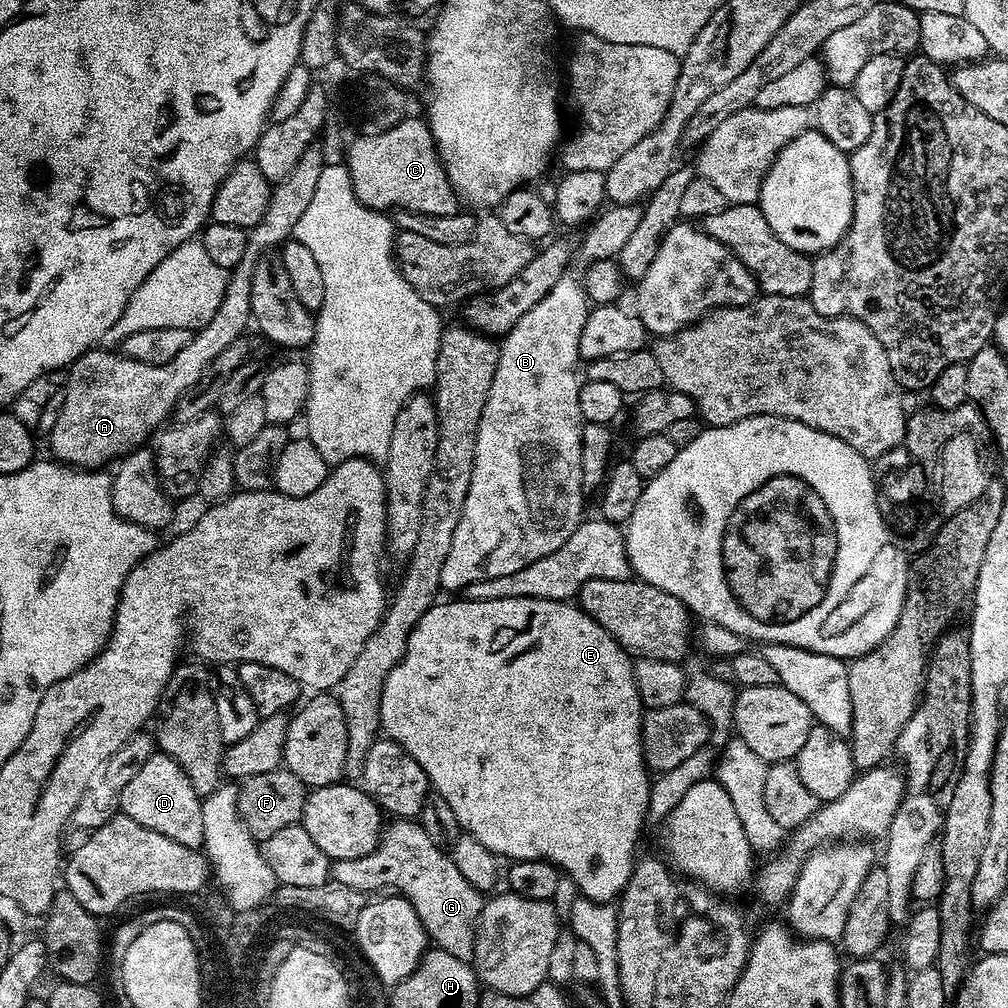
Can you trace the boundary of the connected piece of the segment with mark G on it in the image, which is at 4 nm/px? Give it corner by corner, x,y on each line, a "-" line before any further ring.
396,818
385,827
380,844
370,854
333,863
331,879
365,894
395,890
411,902
433,945
454,958
471,961
476,955
476,928
485,897
466,878
445,849
430,842
426,830
412,818

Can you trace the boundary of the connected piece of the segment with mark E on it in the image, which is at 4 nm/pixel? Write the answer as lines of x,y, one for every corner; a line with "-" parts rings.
448,598
445,604
437,602
432,605
430,610
426,610
426,614
422,614
418,626
414,626
414,630
410,634
410,642
406,646
406,654
394,666
394,670
390,670
390,678
386,678
386,686
382,686
380,727
387,739
392,740
398,746
402,746
406,750
406,754
410,754
410,758
414,758
414,762
418,762
418,766
422,766
426,778
430,781
431,791
435,795
446,798
446,803
454,810
454,815
458,817
461,829
467,835
478,838
478,842
482,842
482,846
486,846
496,857
503,858
508,862
515,862
517,860
549,860
550,863
555,864
557,868
566,873
567,879
569,876
580,887
579,895
583,899
594,900
598,904
607,904
615,901
624,890
628,874
632,870
634,857
637,855
636,843
640,840
640,827
646,824
648,814
650,773
647,764
644,762
644,747
642,746
642,738
640,737
640,727
644,721
646,709
638,698
638,690
636,689
634,674
632,673
633,663
633,657
624,651
623,646
610,633
602,630
602,626
598,626
598,622
594,622
594,618
590,618
579,606
567,600
547,600
546,598
465,600
463,598

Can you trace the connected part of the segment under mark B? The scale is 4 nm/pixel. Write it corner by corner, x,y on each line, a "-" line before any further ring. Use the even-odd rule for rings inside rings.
572,274
564,275
530,310
522,317
522,322
514,330
510,330
508,335
503,337
500,344
500,357
498,366
494,370
494,382
490,382
490,394
486,398
486,406
482,410
482,418
478,422
478,442
474,450
474,474
470,474
470,490
466,490
466,506
462,506
462,518
458,518
458,530
454,530
454,542
450,546
450,554
446,554
446,562
442,565
442,578
440,587
445,593
459,593
466,586
470,586
479,580
489,580
490,578
502,578
502,574
514,574
514,570
522,570
530,562
538,562
538,558
546,558
546,554
554,554
570,534
579,526
584,508
586,493
582,486
582,430
586,423
582,410
578,406
578,394
582,383
581,377
576,377
576,364
581,363
580,358
580,335
582,326
586,326
586,318
590,311
590,301
584,293
583,283
576,280

